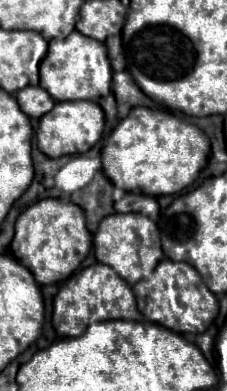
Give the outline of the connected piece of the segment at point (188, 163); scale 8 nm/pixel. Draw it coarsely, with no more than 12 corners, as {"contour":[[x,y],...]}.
{"contour":[[138,106],[108,136],[116,188],[176,194],[210,140],[170,112]]}

